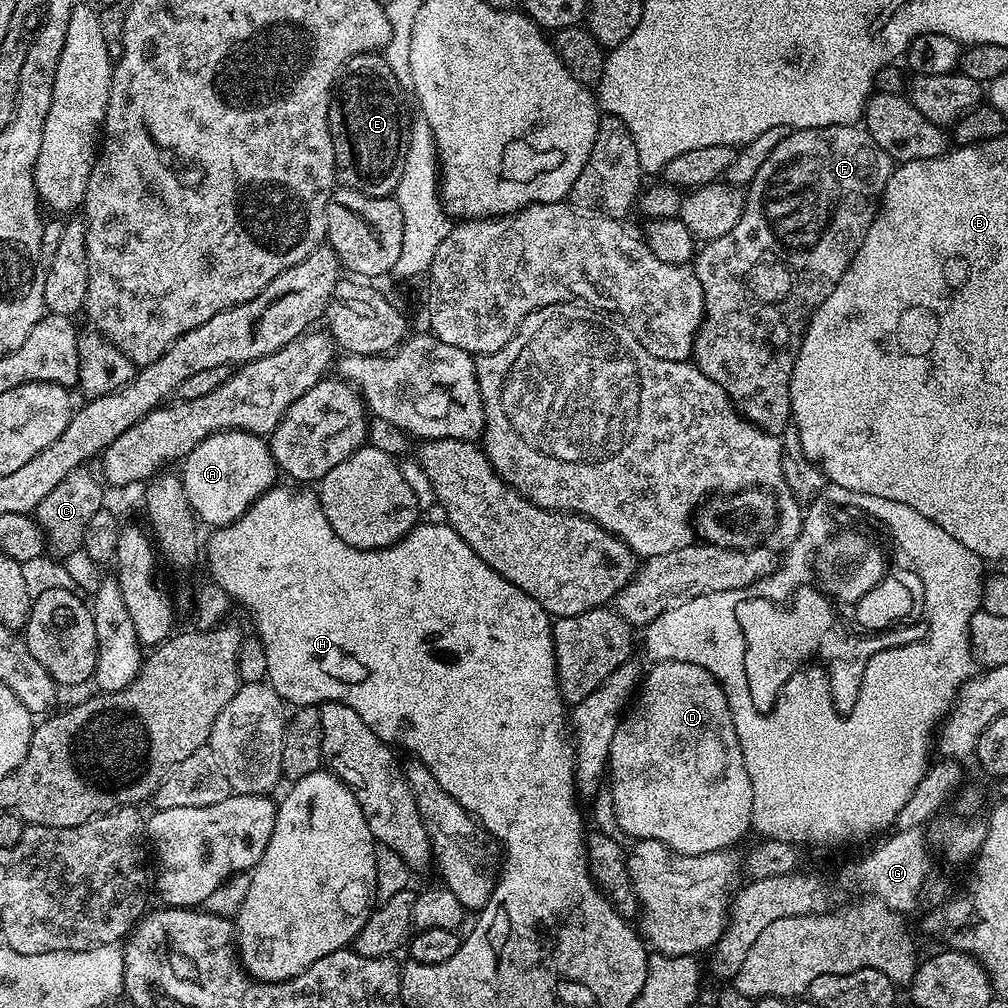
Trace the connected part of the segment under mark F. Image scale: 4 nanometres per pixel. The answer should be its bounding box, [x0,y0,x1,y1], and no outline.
[691,124,894,434]

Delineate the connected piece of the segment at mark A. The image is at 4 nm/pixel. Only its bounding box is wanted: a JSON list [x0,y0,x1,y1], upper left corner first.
[182,432,278,529]

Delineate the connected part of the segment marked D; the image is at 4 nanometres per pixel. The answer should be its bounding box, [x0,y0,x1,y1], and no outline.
[607,660,754,856]

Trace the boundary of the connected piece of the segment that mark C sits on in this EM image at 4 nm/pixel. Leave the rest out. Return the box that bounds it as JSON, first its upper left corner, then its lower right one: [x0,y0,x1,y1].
[35,467,105,558]

